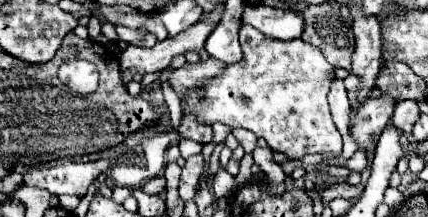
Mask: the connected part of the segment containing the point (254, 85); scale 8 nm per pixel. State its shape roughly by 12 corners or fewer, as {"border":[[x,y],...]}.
{"border":[[241,26],[245,58],[183,102],[301,160],[341,154],[335,68]]}

